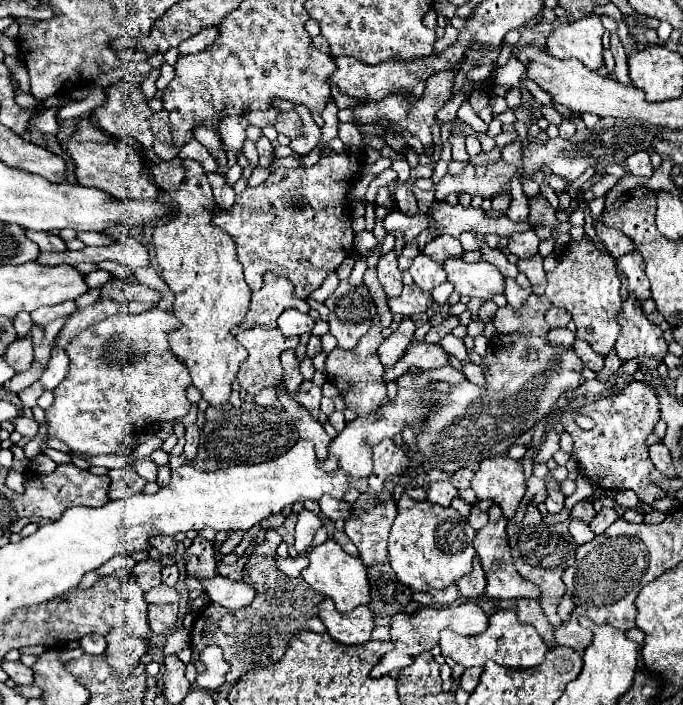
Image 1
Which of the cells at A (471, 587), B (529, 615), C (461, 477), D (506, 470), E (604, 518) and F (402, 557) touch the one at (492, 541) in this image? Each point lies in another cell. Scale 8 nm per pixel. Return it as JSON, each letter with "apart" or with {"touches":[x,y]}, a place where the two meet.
{"A":{"touches":[484,573]},"B":{"touches":[527,598]},"C":"apart","D":{"touches":[501,510]},"E":"apart","F":{"touches":[473,545]}}

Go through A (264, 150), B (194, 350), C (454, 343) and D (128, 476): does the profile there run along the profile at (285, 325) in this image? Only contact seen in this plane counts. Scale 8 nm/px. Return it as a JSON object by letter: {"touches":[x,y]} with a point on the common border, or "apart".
{"A":"apart","B":"apart","C":"apart","D":"apart"}

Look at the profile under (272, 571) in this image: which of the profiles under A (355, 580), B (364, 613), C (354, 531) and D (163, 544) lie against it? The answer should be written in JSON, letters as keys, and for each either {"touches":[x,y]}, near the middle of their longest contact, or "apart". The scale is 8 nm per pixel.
{"A":{"touches":[310,586]},"B":{"touches":[320,617]},"C":"apart","D":"apart"}

